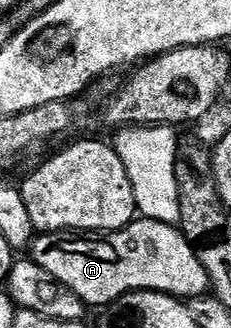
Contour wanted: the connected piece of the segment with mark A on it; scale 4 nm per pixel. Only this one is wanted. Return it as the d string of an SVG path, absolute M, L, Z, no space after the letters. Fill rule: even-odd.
M141 217L119 231L39 234L32 244L32 258L40 269L48 269L56 281L68 285L68 289L72 289L90 309L109 308L117 299L133 291L157 291L159 295L173 295L181 301L198 299L210 291L208 273L181 230L173 223Z

